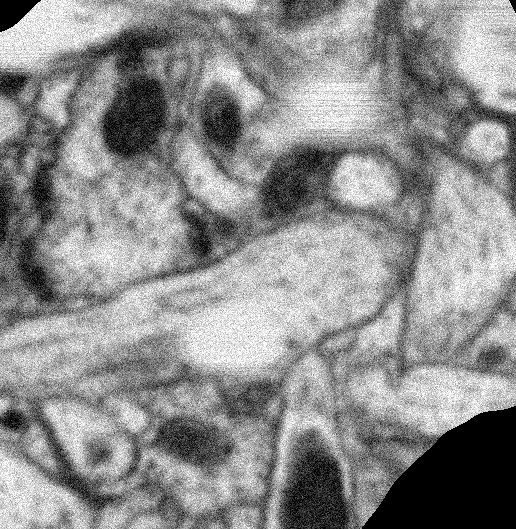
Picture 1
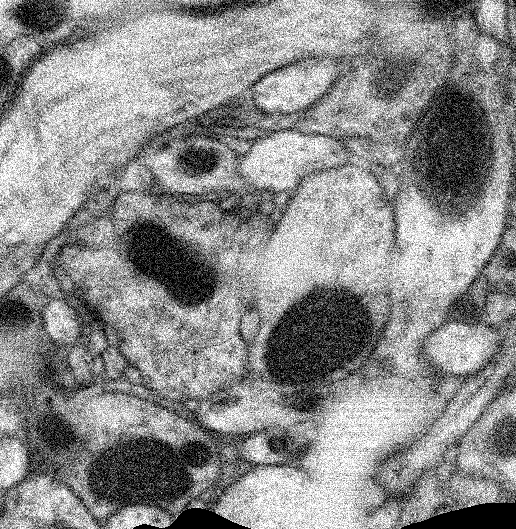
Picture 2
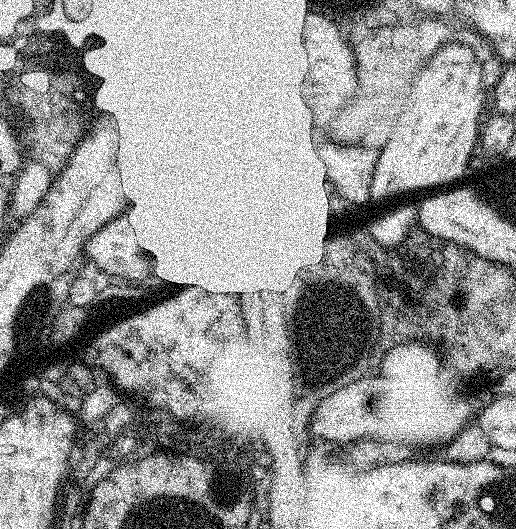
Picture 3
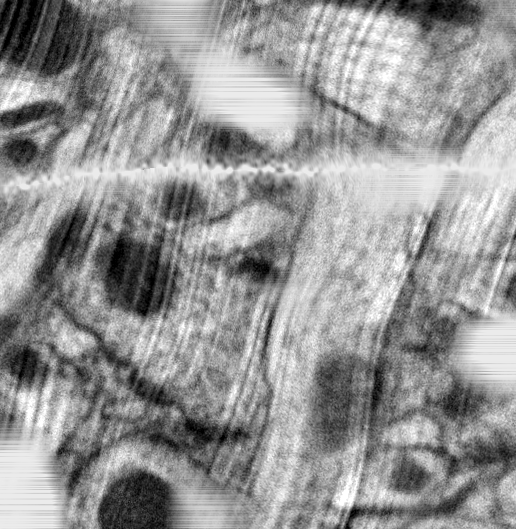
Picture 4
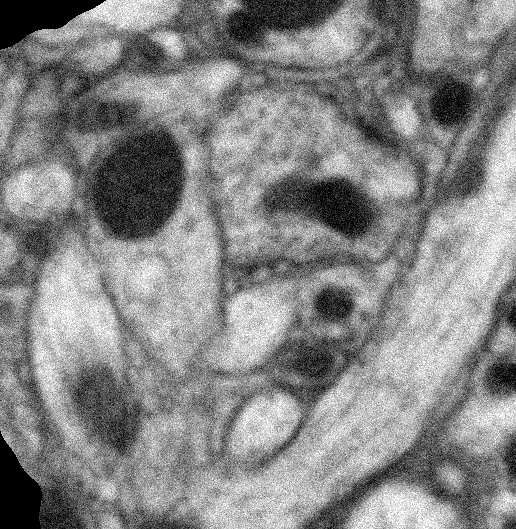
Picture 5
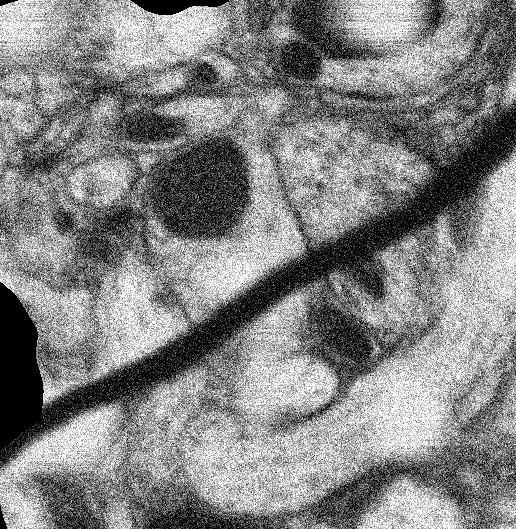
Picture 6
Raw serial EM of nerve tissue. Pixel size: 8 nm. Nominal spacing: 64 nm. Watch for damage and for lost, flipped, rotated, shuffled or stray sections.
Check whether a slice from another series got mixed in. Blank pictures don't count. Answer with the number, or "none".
none

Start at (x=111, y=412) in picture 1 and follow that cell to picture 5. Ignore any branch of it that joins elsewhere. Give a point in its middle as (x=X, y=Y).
(x=43, y=191)

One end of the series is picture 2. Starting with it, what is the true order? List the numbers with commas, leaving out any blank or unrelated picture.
2, 5, 6, 3, 4, 1

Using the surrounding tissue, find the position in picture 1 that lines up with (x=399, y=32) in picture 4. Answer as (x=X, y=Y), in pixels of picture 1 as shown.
(x=504, y=264)

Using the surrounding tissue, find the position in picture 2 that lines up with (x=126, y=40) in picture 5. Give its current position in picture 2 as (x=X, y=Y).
(x=300, y=462)

